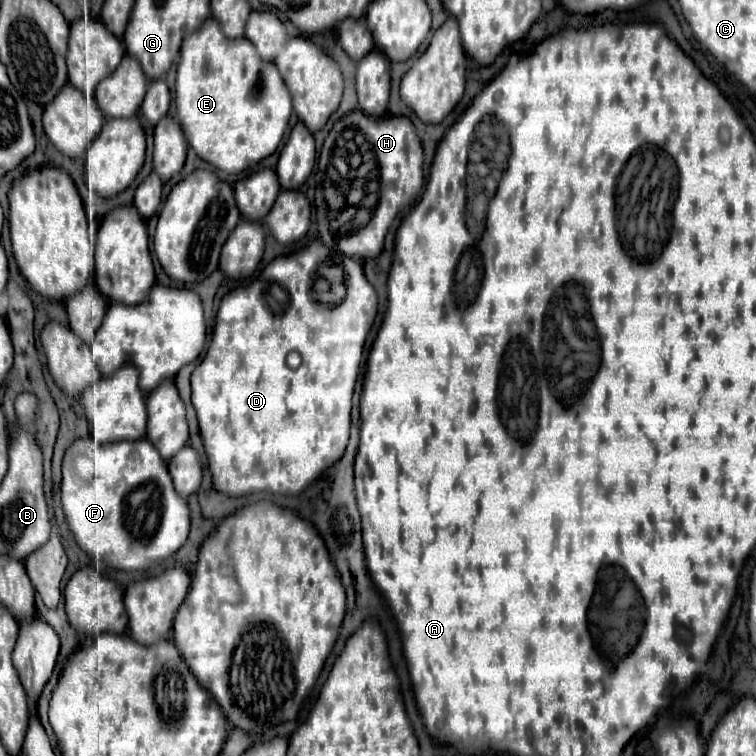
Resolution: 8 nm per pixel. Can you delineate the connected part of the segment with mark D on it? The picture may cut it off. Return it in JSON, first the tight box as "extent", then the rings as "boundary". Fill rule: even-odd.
{"extent":[192,240,378,496],"boundary":[[[312,240],[302,250],[294,252],[294,254],[274,258],[270,264],[264,266],[264,270],[262,270],[260,276],[256,276],[246,286],[240,286],[240,288],[230,290],[222,298],[222,302],[220,302],[220,308],[218,308],[218,314],[216,314],[216,326],[214,326],[212,342],[208,346],[208,352],[206,352],[204,360],[192,372],[192,404],[196,408],[196,416],[198,416],[198,424],[200,424],[200,434],[202,434],[202,440],[204,440],[206,454],[208,454],[208,464],[210,464],[214,488],[218,492],[224,492],[224,494],[230,494],[230,496],[244,496],[244,494],[252,494],[252,492],[300,494],[328,466],[332,466],[344,454],[344,448],[346,448],[348,436],[350,436],[352,392],[354,392],[354,384],[356,384],[356,376],[358,376],[358,366],[360,366],[360,360],[362,360],[362,346],[364,346],[366,334],[368,334],[368,330],[370,330],[370,326],[374,322],[378,300],[376,300],[376,290],[372,288],[372,284],[364,276],[362,262],[360,260],[350,260],[350,256],[340,256],[340,264],[344,268],[342,270],[342,286],[344,286],[344,292],[340,296],[340,304],[328,306],[330,302],[322,302],[314,294],[314,284],[316,284],[316,278],[318,278],[318,264],[322,264],[330,256],[334,256],[334,254],[332,254],[330,248],[326,248],[326,244],[322,244],[320,240]],[[290,352],[298,352],[302,356],[302,362],[300,362],[298,368],[290,368],[286,364],[286,356]]]}

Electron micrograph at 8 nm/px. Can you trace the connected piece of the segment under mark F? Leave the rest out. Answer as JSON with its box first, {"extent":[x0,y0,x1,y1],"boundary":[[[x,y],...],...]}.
{"extent":[62,438,190,570],"boundary":[[[86,438],[86,440],[76,440],[64,456],[64,464],[62,464],[62,508],[64,514],[68,518],[68,526],[78,542],[78,546],[92,556],[94,560],[102,560],[104,564],[112,566],[112,568],[120,568],[120,570],[146,570],[150,566],[156,566],[164,560],[168,560],[172,554],[176,554],[182,544],[188,538],[190,532],[190,508],[188,502],[182,500],[182,496],[178,496],[178,492],[174,492],[174,482],[170,480],[170,474],[166,472],[166,464],[162,464],[162,458],[158,456],[158,452],[154,452],[154,444],[150,444],[150,440],[142,438],[142,440],[122,440],[122,444],[94,444],[94,440]]]}

